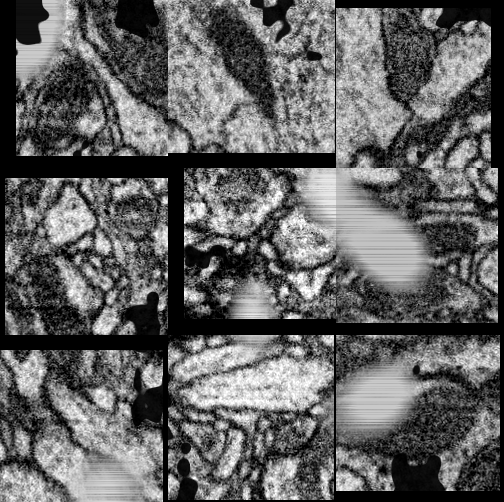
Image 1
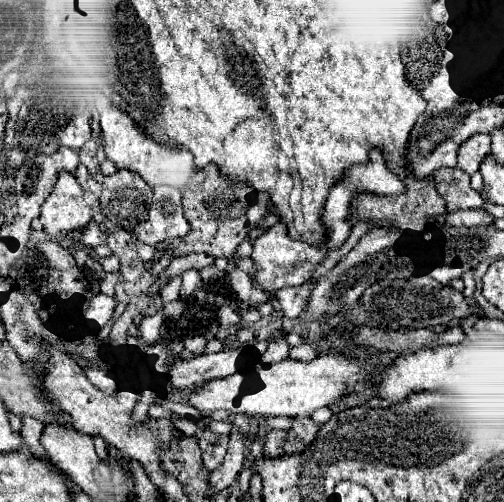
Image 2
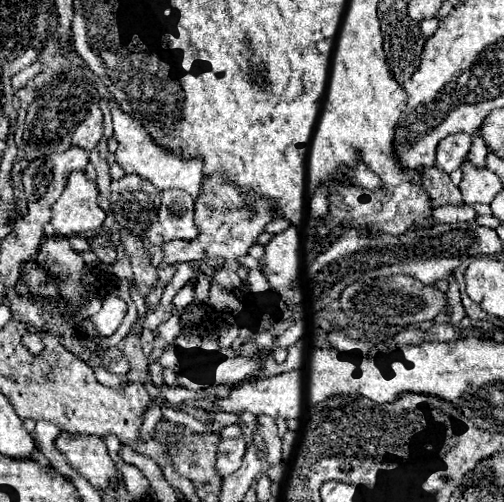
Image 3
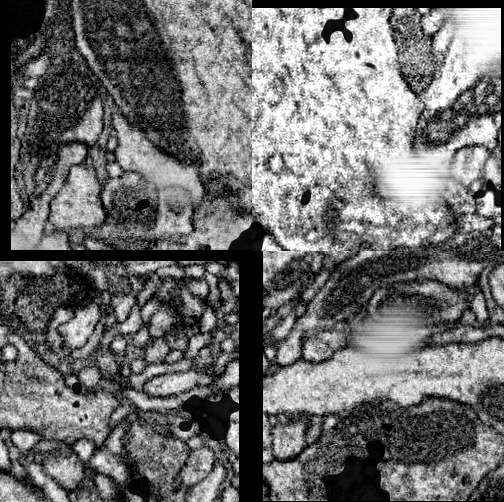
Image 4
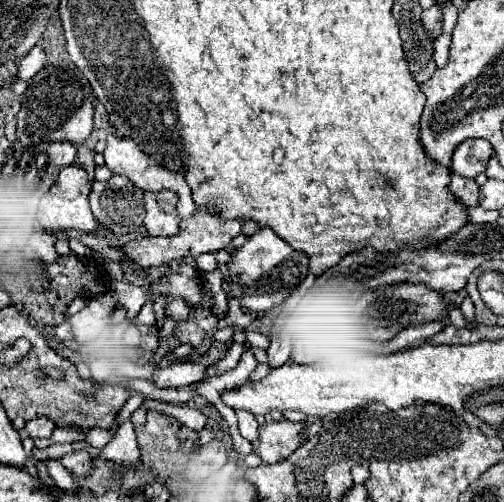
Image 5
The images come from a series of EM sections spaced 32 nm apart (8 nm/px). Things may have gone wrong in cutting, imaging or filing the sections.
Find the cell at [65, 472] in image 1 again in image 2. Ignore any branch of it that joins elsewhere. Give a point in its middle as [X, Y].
[74, 452]

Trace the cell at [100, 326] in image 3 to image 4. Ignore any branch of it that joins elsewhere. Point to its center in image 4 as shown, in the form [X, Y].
[76, 333]

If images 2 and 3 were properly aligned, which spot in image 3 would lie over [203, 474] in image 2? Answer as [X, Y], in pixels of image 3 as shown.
[220, 477]

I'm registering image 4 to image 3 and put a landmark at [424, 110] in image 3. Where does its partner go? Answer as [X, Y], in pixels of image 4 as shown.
[441, 121]

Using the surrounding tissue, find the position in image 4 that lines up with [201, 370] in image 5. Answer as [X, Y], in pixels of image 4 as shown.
[187, 380]

